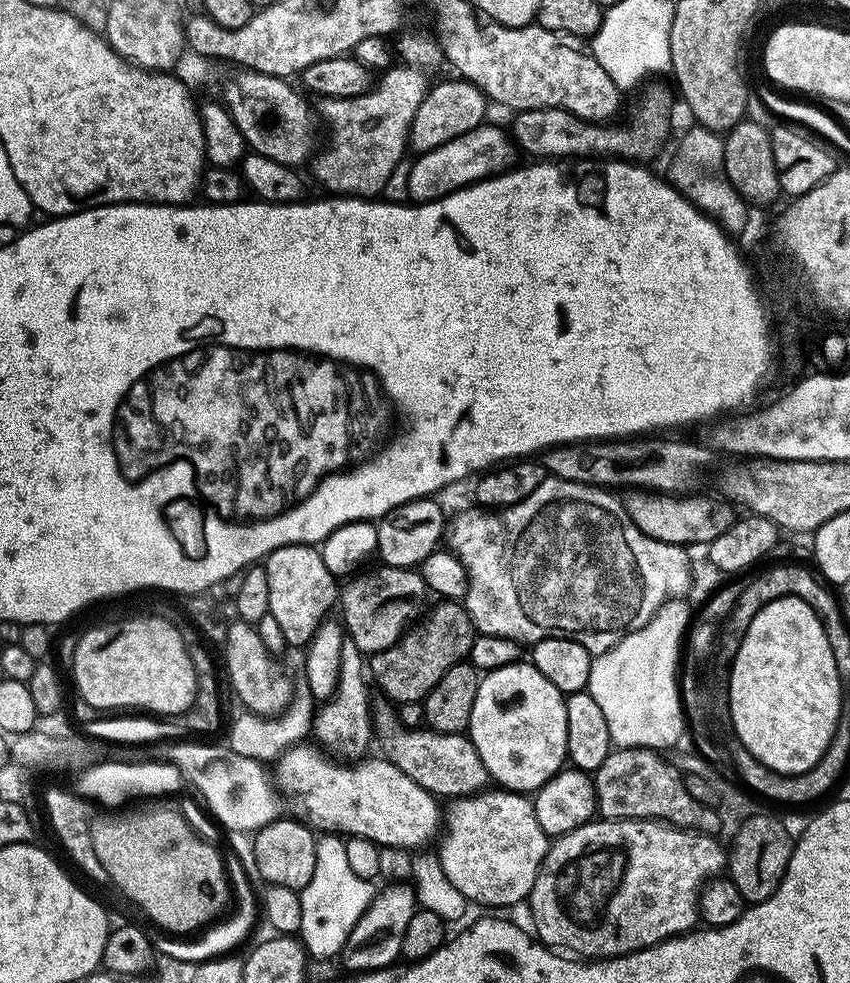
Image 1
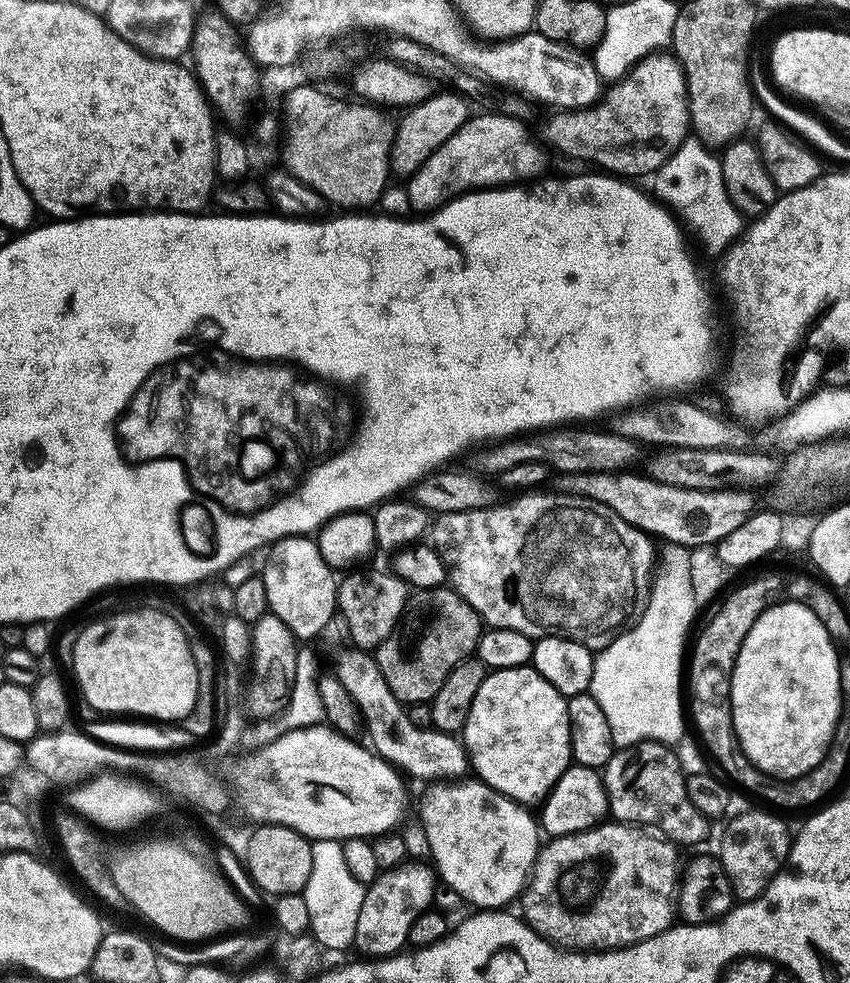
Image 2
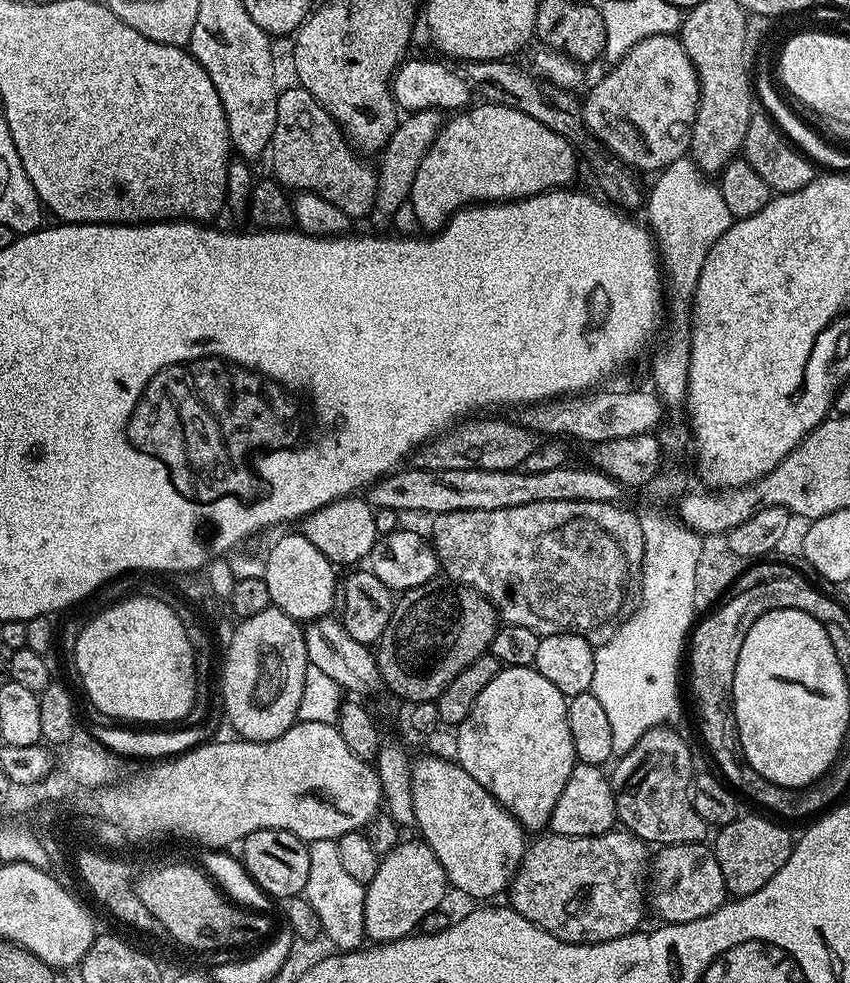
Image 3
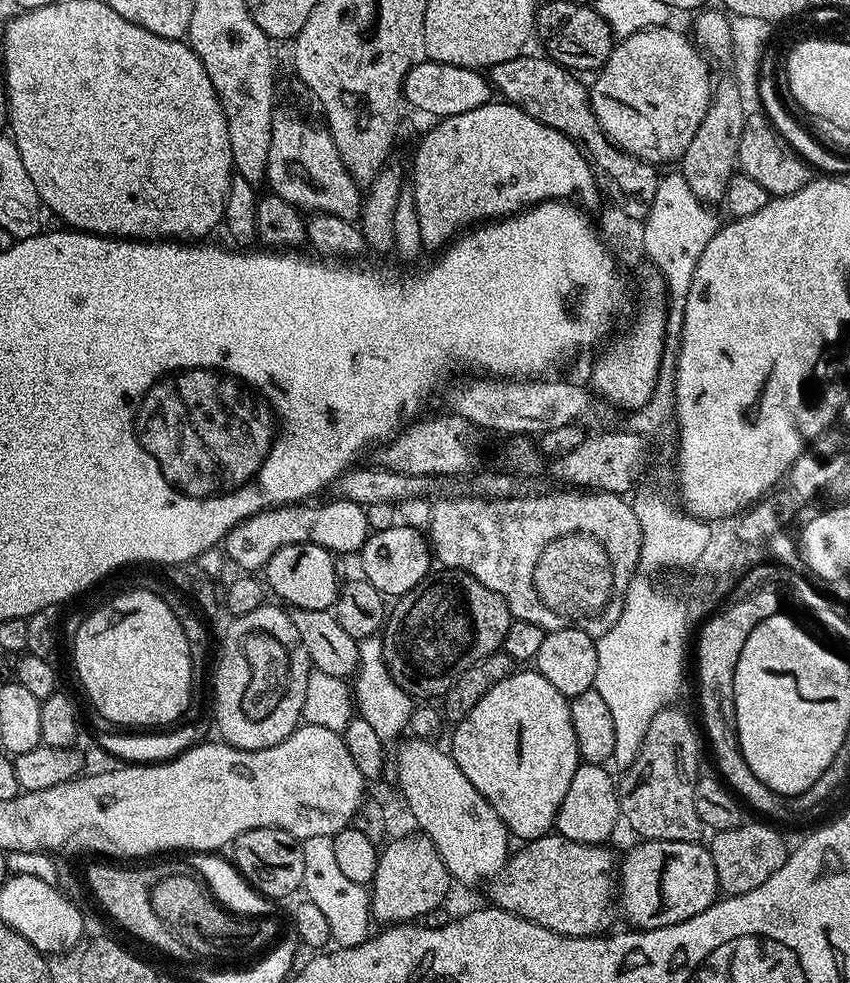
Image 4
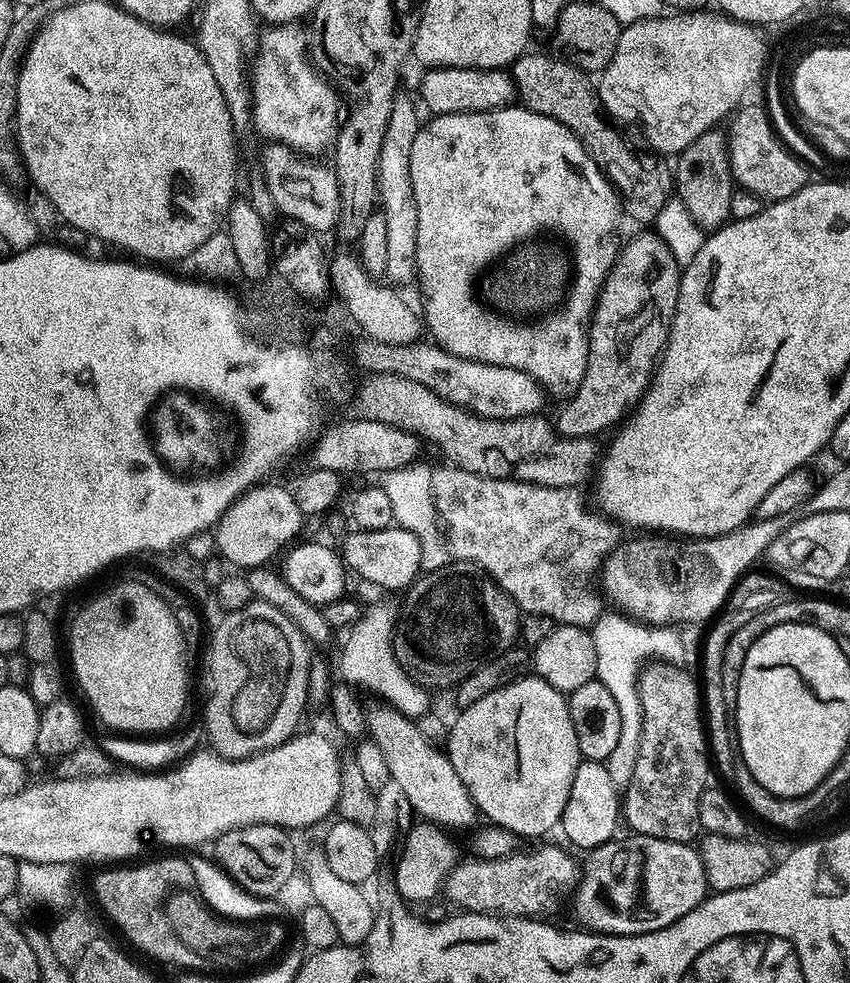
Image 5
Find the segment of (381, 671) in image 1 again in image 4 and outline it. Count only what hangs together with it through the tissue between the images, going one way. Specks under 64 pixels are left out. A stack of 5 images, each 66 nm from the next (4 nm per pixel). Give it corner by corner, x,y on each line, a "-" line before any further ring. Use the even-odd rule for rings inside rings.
441,567
439,571
436,577
432,574
425,576
418,586
414,586
414,590
395,601
396,609
387,613
382,629
384,665
397,686
413,698
443,697
447,688
462,674
466,674
474,662
503,649
506,630
510,630
513,622
506,602
494,590
482,586
478,578
461,572
459,568

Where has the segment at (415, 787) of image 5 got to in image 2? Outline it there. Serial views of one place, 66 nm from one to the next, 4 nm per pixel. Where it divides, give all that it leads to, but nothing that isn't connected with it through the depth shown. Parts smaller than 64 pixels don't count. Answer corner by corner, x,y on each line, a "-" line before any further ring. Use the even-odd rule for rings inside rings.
460,778
455,782
432,782
427,785
428,788
424,792
424,801
420,804
420,811
418,811
418,817
423,824
422,836
428,839
428,848
432,851
432,860
431,863
434,865
435,871
438,873
439,879
440,876
444,881
442,881
443,887
448,888
451,892
456,892
460,895
461,901
466,905
473,904
471,907
476,910
500,910
505,906
508,906
508,903
515,901
517,897
523,893
527,882
528,877
532,874
532,867
536,861
536,856
540,853
542,847
542,829
538,823
537,817
532,816
527,807
522,804
517,804
515,800
506,798
500,792
495,792
495,790
484,783
483,780
479,778

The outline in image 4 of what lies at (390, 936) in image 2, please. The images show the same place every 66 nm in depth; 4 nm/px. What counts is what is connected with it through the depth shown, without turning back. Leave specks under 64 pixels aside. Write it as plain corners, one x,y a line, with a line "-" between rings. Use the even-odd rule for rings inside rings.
411,834
400,837
397,840
387,841
379,849
378,870
374,874
370,885
372,897
372,918
377,925
391,926
393,924
406,924
416,922
423,918
430,910
445,903
444,895
448,892
450,877
448,867
442,862
436,848
432,845
432,839
423,834

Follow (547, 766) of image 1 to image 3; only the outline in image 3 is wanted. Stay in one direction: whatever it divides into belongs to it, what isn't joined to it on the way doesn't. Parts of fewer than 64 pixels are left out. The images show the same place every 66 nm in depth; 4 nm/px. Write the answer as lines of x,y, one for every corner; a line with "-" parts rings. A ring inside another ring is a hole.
501,667
455,732
455,763
485,788
521,828
529,833
547,829
554,802
558,802
566,778
578,763
570,738
568,700
558,686
546,682
535,667

